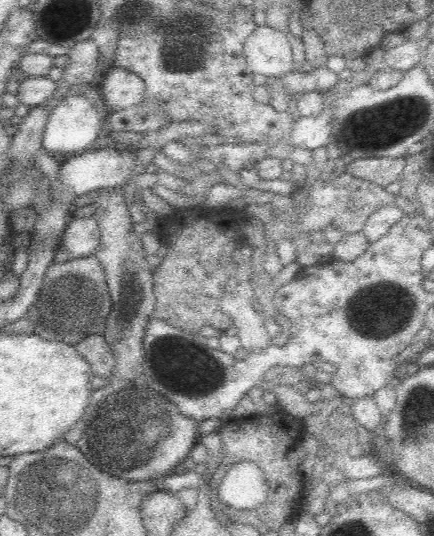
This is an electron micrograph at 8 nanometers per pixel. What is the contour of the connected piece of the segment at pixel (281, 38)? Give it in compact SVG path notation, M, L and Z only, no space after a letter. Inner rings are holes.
M266 24L257 26L246 38L243 53L250 70L266 78L282 78L299 69L293 63L289 34Z

